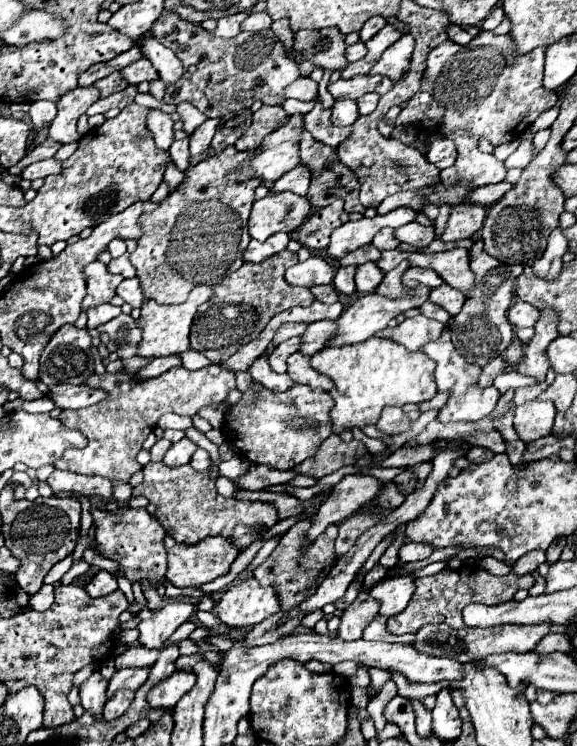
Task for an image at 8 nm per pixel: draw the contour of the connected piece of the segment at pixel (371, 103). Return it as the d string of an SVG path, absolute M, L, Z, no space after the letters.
M366 93L364 97L358 97L356 103L358 103L358 111L360 111L360 115L370 115L370 113L376 109L378 99L380 99L380 97L378 97L376 93Z

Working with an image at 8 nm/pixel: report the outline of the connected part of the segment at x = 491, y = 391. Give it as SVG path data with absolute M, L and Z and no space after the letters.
M444 331L440 339L424 345L424 353L434 359L438 365L436 365L436 383L438 383L438 391L448 391L450 397L446 401L446 405L440 409L438 413L438 421L440 423L450 423L450 421L480 421L482 417L490 415L498 403L498 397L500 397L500 391L496 387L486 387L486 389L480 389L476 385L478 381L478 375L480 375L480 367L478 365L472 365L468 363L452 345L450 341L450 333Z

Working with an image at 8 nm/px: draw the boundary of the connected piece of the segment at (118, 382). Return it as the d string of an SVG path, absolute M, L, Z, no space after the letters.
M208 365L198 371L188 371L184 367L174 367L160 377L146 381L130 381L130 377L122 373L104 373L92 375L88 381L92 387L100 387L108 391L108 397L96 405L84 409L64 409L60 413L60 421L70 429L78 429L88 437L88 445L82 451L68 451L56 461L56 469L66 469L82 475L100 475L110 481L122 479L128 481L142 467L136 461L138 451L142 449L144 439L150 435L154 425L164 413L178 415L196 415L200 407L210 403L226 401L228 393L236 389L234 373L220 369L218 365Z

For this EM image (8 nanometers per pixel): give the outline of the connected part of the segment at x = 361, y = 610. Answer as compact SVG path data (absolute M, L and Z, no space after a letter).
M360 589L354 603L348 609L344 609L344 613L340 617L342 623L340 623L340 629L338 629L338 639L342 639L342 641L360 639L362 631L378 615L378 609L380 609L380 603L376 603L366 589Z

